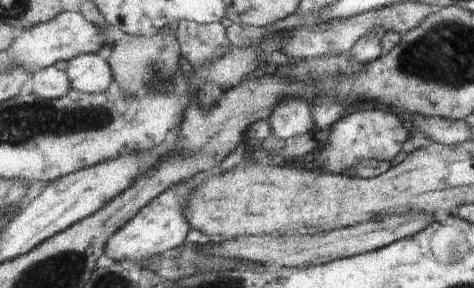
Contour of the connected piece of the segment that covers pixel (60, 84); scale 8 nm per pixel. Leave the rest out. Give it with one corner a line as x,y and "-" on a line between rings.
55,65
35,69
30,82
32,92
44,99
58,99
65,96
72,88
68,74

